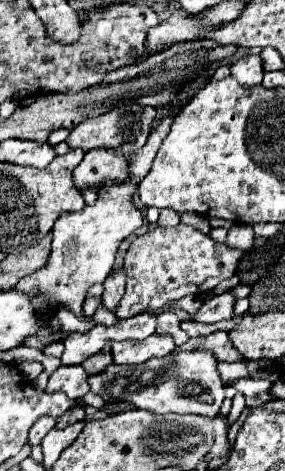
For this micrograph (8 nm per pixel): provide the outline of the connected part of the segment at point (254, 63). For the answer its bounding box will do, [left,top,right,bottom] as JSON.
[231,56,263,86]

